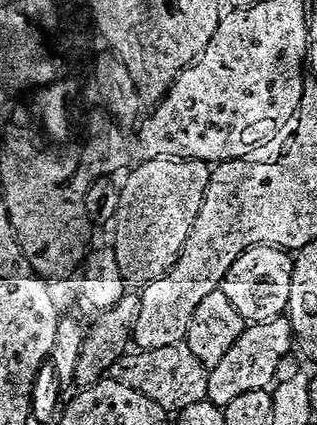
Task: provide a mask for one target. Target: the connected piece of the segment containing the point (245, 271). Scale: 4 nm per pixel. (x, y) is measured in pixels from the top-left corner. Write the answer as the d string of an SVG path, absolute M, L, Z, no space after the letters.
M253 247L237 259L237 263L225 275L219 290L235 305L246 324L266 323L286 314L291 292L291 275L294 256L279 247Z

